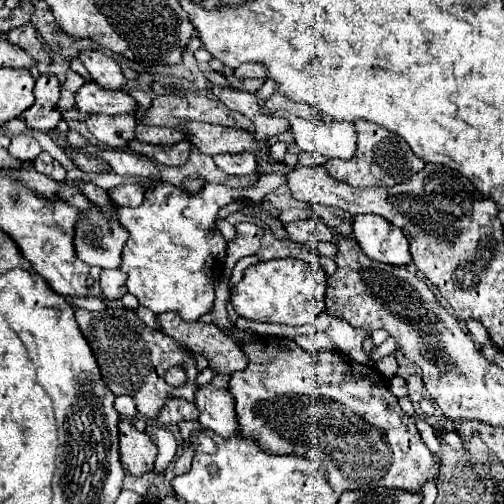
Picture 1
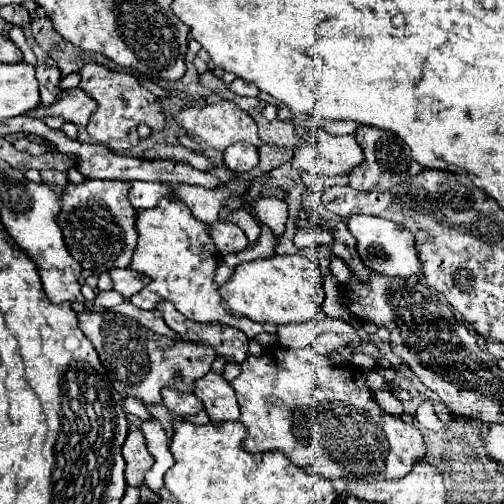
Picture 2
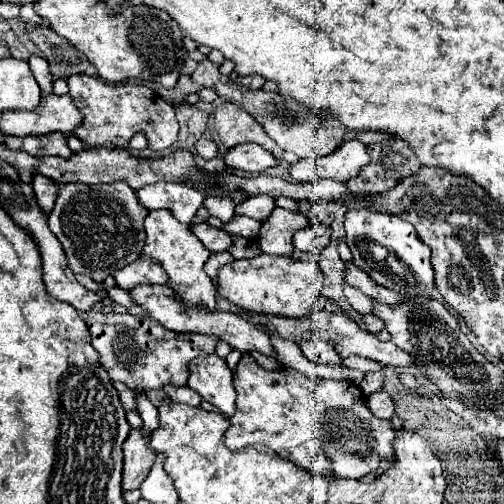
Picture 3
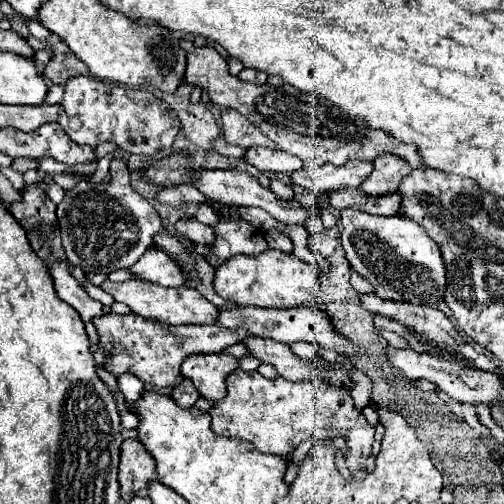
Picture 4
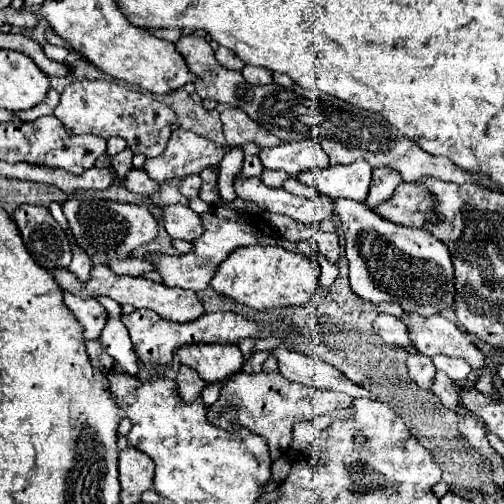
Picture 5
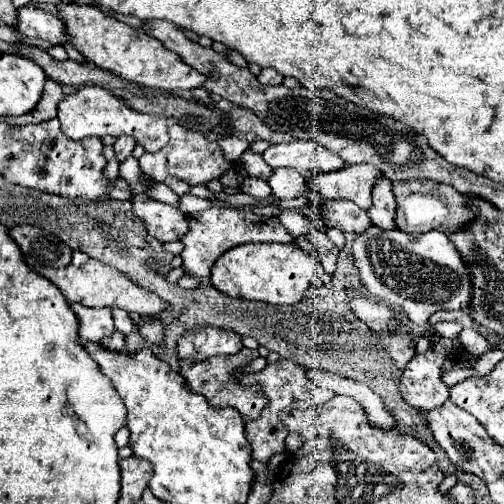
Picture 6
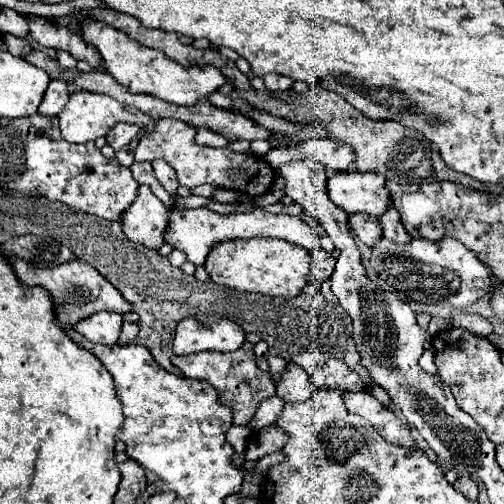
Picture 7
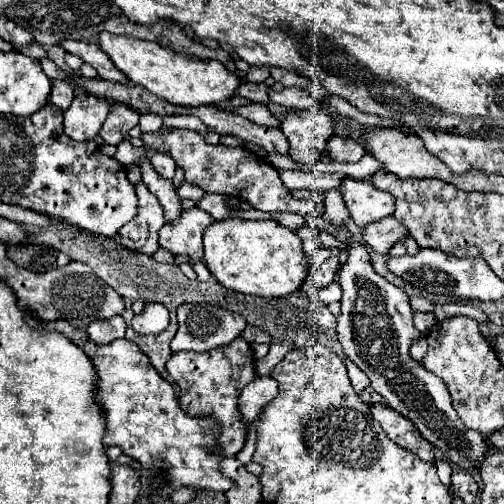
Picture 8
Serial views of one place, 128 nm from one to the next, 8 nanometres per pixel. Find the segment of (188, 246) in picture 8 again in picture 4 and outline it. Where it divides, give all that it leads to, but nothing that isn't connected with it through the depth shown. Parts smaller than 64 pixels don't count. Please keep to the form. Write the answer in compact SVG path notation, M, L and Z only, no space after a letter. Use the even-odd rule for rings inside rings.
M220 216L220 222L214 226L214 232L216 242L210 246L212 256L208 258L208 262L216 268L236 254L256 256L268 248L264 232L242 218L226 220L224 216ZM148 248L142 254L142 258L136 264L132 264L128 270L138 280L152 278L150 282L156 282L162 286L182 286L184 284L182 270L176 266L176 262L170 256L166 256L158 248Z

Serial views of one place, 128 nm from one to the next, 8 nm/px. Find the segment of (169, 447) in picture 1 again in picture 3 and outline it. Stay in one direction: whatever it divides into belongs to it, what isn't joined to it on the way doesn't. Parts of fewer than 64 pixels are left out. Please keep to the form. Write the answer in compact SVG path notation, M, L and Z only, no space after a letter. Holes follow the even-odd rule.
M115 382L113 386L118 391L124 409L137 412L135 392L121 382Z

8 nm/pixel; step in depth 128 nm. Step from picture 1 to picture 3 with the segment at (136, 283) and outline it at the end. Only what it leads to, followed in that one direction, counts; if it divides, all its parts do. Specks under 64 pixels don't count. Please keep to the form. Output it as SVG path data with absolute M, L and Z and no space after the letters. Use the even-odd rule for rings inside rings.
M150 210L144 220L146 244L142 256L156 260L168 274L168 286L180 296L182 304L188 308L204 308L206 312L216 312L216 286L204 272L204 264L212 256L208 248L192 234L190 226L180 224L168 210ZM268 334L268 338L272 340L272 348L276 352L276 360L282 366L296 368L302 374L312 376L312 378L348 378L348 380L352 380L356 384L360 384L364 380L364 372L360 372L360 370L352 370L352 368L330 368L330 366L320 366L320 364L310 362L304 356L304 352L300 350L298 342L280 340L280 336L272 336L272 334Z

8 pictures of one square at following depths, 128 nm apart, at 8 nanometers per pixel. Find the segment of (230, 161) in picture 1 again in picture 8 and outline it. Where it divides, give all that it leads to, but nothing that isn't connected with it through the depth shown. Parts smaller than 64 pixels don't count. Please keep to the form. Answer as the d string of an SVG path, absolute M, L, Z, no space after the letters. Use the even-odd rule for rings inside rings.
M332 136L328 140L326 158L332 162L358 162L366 154L364 146L352 138L340 138Z

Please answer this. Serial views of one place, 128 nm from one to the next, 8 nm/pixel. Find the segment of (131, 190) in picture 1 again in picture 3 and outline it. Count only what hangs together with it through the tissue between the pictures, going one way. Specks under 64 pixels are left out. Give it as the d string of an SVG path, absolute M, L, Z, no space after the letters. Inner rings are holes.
M148 184L136 190L136 198L148 210L172 210L174 216L184 224L192 222L204 202L202 192L196 192L194 188L188 188L184 184Z

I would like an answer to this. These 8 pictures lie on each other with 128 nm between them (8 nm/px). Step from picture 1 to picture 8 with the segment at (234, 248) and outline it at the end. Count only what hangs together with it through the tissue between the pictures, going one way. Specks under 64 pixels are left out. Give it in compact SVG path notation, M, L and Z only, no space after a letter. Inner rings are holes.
M144 182L136 184L138 214L132 222L124 224L118 232L120 242L126 248L134 248L152 256L158 250L158 230L164 226L164 210L152 192L148 192Z

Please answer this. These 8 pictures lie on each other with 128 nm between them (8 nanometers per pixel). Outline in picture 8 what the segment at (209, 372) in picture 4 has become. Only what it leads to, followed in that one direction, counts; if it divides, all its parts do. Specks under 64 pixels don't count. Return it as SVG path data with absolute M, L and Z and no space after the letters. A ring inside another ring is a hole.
M184 304L178 308L178 324L180 328L170 344L172 352L214 350L236 340L246 328L242 316L234 312L222 308L210 310L196 304Z

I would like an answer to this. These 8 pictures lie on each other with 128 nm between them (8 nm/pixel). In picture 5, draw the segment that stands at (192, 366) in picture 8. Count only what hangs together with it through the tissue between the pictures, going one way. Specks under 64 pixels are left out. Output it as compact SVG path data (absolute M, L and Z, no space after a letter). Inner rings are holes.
M180 366L176 384L178 384L178 394L184 402L194 402L204 388L204 380L198 376L196 370L192 370L188 366Z

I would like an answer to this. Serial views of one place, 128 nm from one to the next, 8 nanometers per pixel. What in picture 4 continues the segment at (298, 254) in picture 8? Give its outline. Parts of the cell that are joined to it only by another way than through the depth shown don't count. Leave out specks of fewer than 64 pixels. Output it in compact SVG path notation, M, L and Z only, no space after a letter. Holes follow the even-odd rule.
M266 250L258 256L234 256L216 268L214 290L240 306L294 308L312 302L320 292L320 272L314 264L298 260L294 254Z

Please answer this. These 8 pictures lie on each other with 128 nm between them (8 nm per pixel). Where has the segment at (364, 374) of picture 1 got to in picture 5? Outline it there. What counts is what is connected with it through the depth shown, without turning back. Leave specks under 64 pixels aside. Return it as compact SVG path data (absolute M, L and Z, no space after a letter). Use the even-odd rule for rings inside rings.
M236 372L228 378L228 382L224 382L220 390L220 398L206 412L210 424L214 426L232 430L238 424L242 428L248 428L252 434L262 436L264 440L268 440L272 460L278 460L290 450L294 424L330 414L334 412L334 406L346 406L346 400L340 398L342 396L332 390L316 390L304 384L290 382L280 372L272 372L272 374Z

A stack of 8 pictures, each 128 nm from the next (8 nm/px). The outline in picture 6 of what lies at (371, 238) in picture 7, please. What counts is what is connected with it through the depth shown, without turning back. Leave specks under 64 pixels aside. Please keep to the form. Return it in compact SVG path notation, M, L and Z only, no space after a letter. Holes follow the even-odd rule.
M324 200L324 208L320 208L320 212L304 208L304 216L318 216L326 226L340 228L346 234L360 234L372 224L368 214L348 200Z

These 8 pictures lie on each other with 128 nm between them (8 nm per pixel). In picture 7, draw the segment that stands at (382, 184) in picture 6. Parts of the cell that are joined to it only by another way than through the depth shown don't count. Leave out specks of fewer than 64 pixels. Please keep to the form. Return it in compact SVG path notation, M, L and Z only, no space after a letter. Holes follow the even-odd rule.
M392 204L388 208L388 212L384 212L384 216L380 216L380 224L382 224L382 234L386 238L390 238L392 242L396 242L396 244L410 242L410 236L400 222L400 214L396 212L396 208Z

